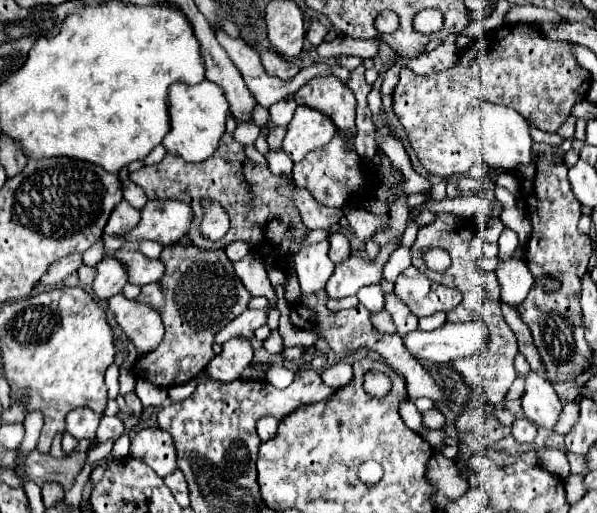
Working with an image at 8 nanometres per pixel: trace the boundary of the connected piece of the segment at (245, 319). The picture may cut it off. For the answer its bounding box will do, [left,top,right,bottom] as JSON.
[215,308,267,344]

